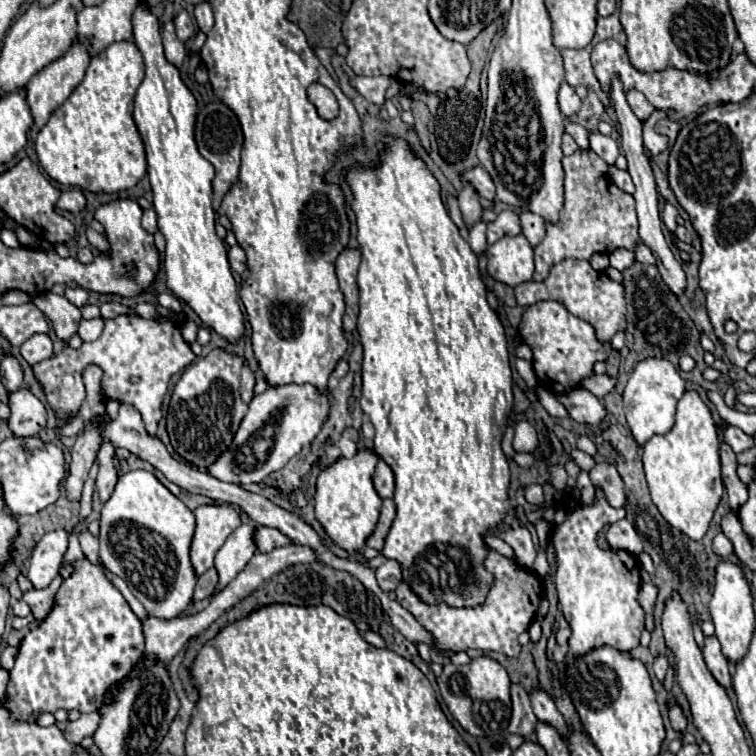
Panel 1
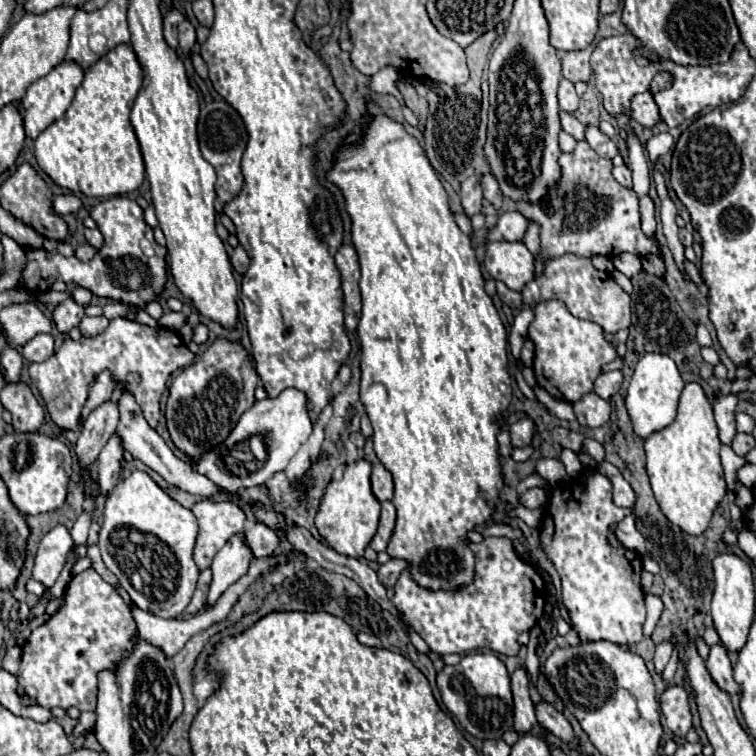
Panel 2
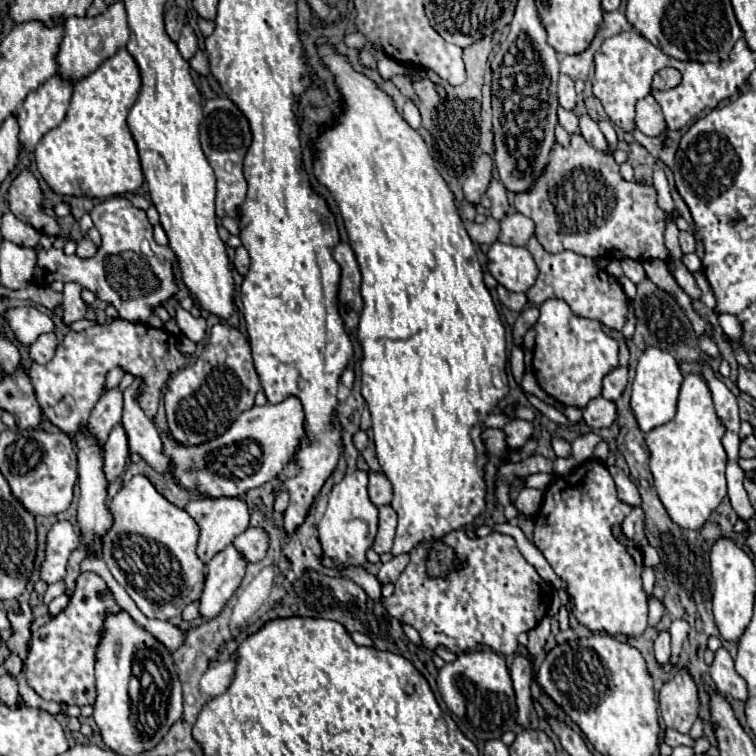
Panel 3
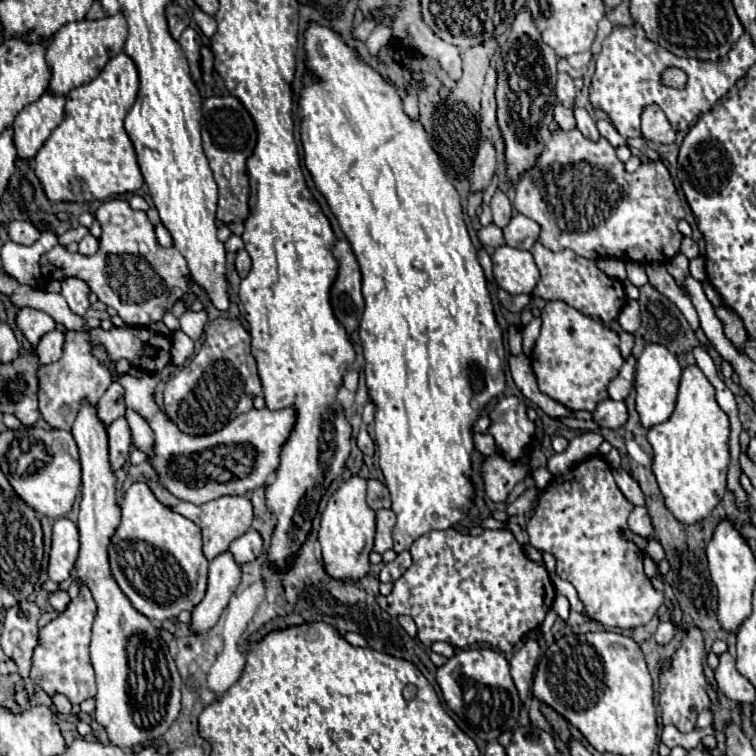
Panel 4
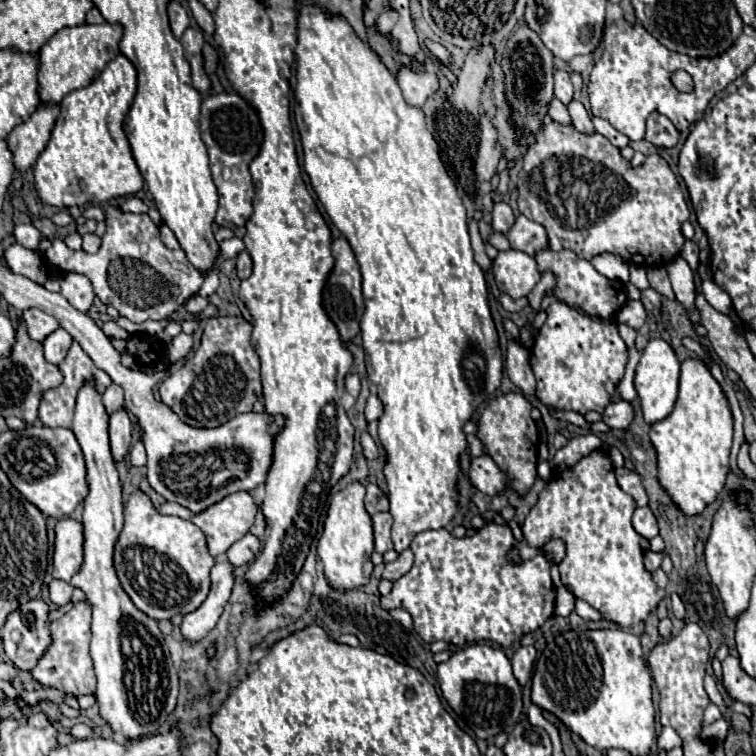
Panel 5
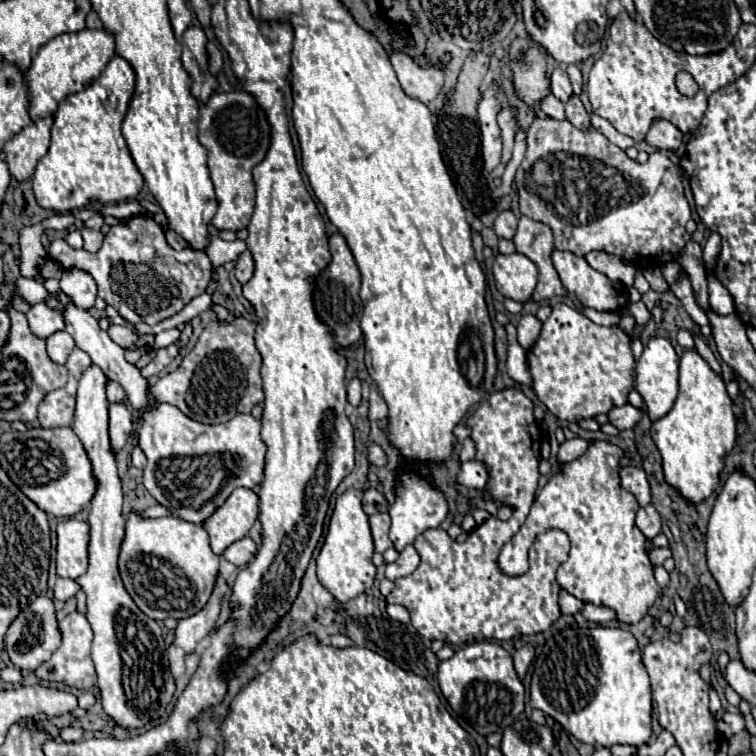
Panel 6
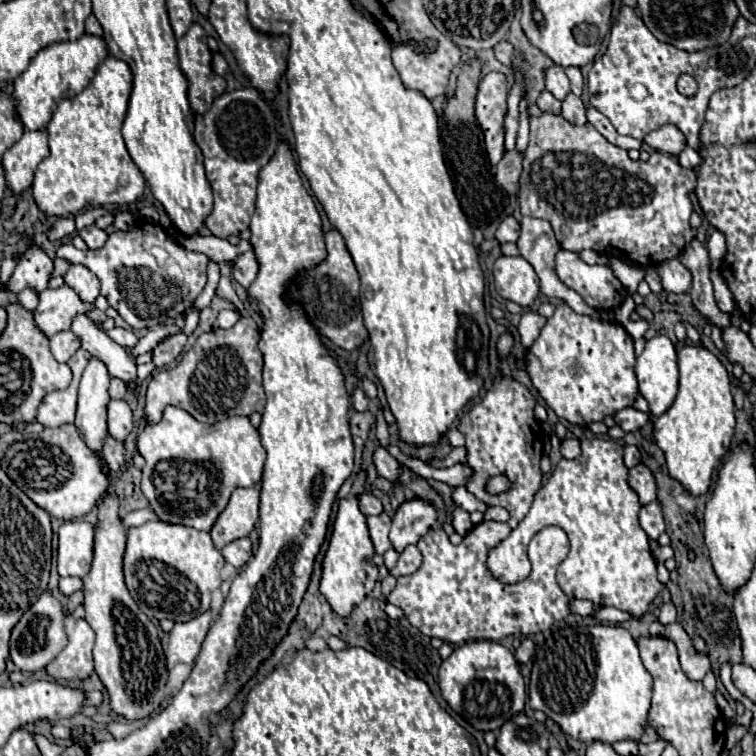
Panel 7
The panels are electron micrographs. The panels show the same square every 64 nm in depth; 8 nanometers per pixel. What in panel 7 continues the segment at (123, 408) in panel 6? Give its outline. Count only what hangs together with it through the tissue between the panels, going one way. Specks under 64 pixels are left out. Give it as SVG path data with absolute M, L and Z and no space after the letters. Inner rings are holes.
M124 400L108 402L108 432L116 440L126 440L132 430L132 410Z

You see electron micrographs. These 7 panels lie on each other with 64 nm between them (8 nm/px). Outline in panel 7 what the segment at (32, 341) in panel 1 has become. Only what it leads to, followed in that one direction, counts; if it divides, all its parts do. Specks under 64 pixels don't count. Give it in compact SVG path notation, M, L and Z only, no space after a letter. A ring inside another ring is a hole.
M60 332L50 338L50 350L58 362L68 362L68 358L80 348L80 340L74 332Z

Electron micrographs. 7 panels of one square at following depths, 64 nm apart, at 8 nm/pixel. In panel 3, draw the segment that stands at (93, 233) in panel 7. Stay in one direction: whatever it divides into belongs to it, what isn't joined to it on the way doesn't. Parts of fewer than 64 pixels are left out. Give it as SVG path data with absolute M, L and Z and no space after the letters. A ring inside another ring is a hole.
M84 236L84 238L78 242L78 250L76 250L76 254L78 254L80 258L90 258L90 256L96 254L96 244L94 244L88 236Z

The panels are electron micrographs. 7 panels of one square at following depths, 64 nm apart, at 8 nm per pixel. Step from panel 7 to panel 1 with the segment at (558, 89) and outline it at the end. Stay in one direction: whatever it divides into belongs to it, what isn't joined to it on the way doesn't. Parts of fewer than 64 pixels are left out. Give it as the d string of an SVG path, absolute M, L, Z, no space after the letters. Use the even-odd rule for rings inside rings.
M562 82L560 86L560 92L558 92L558 104L560 104L560 110L564 116L572 116L580 110L580 98L578 94L574 92L574 88L568 84L568 82Z

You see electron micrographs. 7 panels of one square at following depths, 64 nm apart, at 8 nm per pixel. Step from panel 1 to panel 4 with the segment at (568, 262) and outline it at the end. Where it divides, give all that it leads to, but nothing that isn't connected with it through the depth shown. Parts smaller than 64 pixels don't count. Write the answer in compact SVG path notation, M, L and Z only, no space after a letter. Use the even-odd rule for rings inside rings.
M536 242L536 246L532 246L532 256L536 260L536 266L540 270L540 282L534 288L532 296L542 298L542 300L562 300L568 306L576 308L578 312L592 316L592 318L600 318L602 322L612 322L618 318L624 302L626 302L626 292L624 292L624 284L616 278L608 278L594 260L588 258L580 258L576 256L572 250L560 250L560 252L552 252L548 248L544 248L540 242Z

